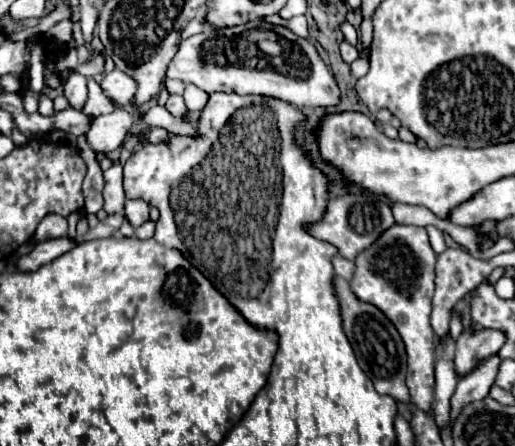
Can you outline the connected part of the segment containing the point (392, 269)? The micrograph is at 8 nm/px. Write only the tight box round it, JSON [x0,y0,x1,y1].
[351,224,437,412]

